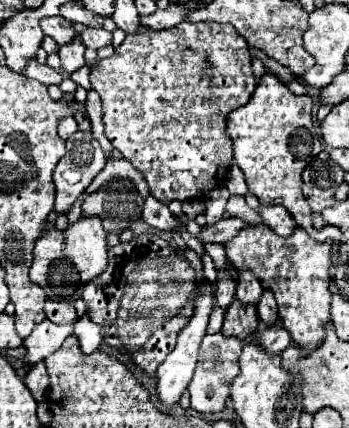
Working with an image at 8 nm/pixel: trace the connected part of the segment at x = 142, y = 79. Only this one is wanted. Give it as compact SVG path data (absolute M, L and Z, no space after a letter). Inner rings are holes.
M182 21L176 27L170 27L166 31L150 31L150 27L138 27L134 35L126 35L124 43L114 49L114 55L108 59L100 59L92 71L90 71L90 83L92 89L98 91L102 97L102 111L104 111L104 127L106 127L106 137L112 143L114 149L118 149L124 159L128 159L148 181L150 193L160 201L160 203L170 203L170 201L186 201L186 199L204 199L212 189L222 187L226 173L234 161L234 149L232 149L232 139L226 135L226 115L242 105L248 103L250 95L254 93L256 87L256 77L252 73L252 55L248 51L248 43L238 37L234 27L230 25L220 25L220 23L210 23L210 21Z

